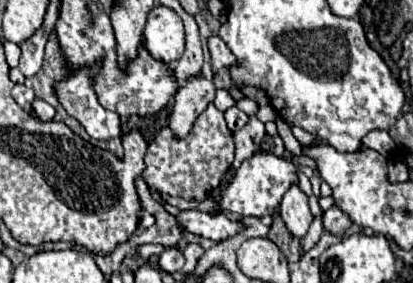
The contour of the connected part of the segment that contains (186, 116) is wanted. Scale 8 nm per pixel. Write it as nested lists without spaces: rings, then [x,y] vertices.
[[[192,76],[192,80],[186,80],[186,84],[178,88],[170,116],[170,128],[178,138],[184,138],[190,132],[196,118],[214,100],[214,92],[214,84],[204,76]]]

